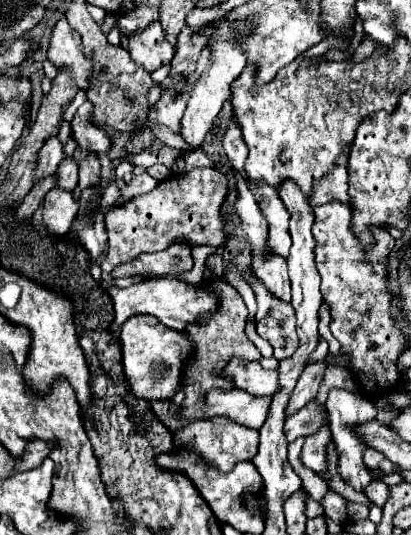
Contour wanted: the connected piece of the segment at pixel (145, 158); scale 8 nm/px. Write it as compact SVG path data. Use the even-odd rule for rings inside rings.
M144 151L134 157L127 157L135 166L140 166L145 169L157 163L157 156L154 153Z

